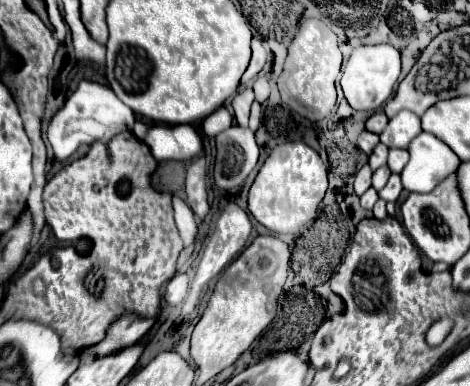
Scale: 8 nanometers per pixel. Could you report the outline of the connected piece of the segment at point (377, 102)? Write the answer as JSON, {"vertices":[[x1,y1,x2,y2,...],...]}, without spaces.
{"vertices":[[376,44,376,46,360,46,352,52,344,74,342,74,342,90,348,104,354,110,374,112,378,110,394,92,394,86,400,76,400,52,390,44]]}

